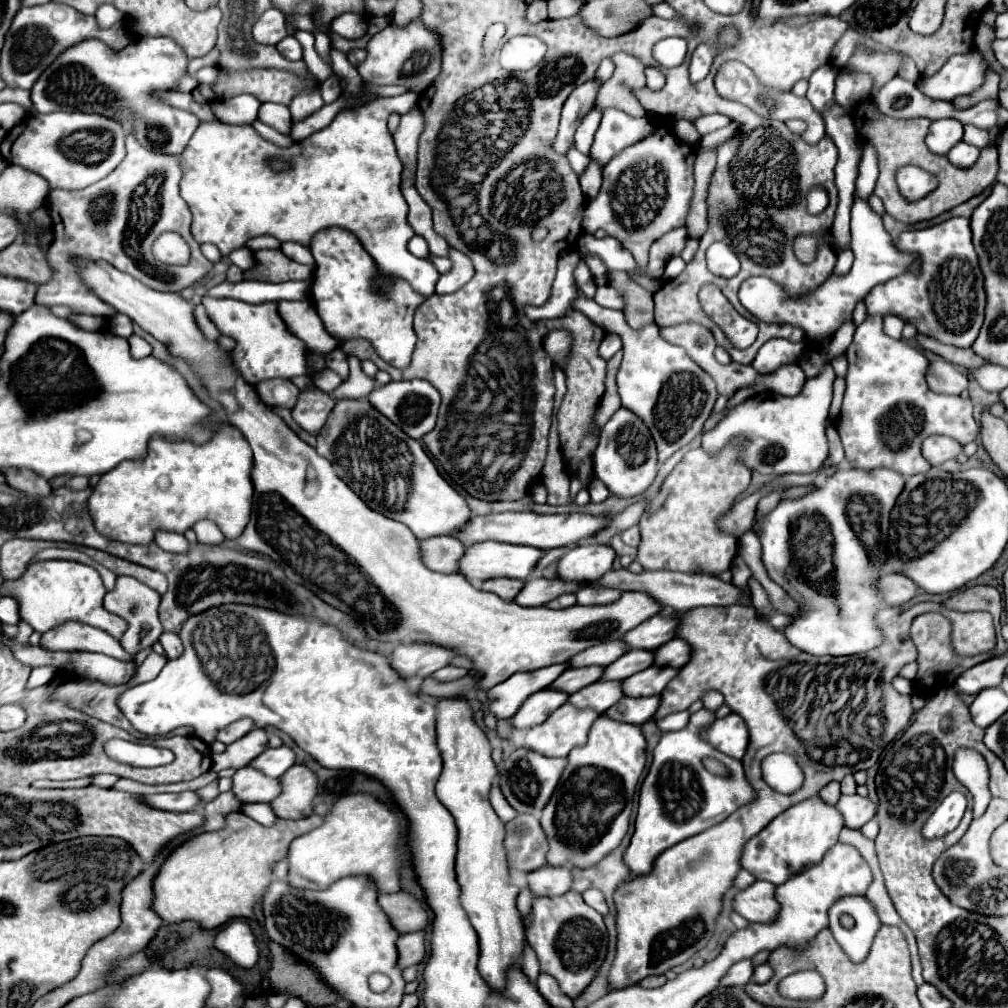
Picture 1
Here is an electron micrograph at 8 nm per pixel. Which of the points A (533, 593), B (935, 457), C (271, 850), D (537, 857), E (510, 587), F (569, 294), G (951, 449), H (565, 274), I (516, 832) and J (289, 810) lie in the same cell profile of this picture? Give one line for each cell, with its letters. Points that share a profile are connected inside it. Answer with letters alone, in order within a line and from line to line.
A
B G
C
D I
E
F H
J

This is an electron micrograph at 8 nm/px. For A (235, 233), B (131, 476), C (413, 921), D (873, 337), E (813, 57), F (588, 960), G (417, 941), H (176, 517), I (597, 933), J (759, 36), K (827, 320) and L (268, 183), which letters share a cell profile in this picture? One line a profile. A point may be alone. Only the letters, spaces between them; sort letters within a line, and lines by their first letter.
A L
B H
C
D
E J
F I
G
K

